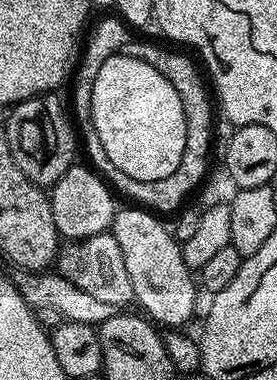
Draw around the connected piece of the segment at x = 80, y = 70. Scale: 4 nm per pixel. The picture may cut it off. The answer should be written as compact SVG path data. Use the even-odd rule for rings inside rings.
M112 16L113 18L101 18L97 23L92 26L88 31L87 37L83 42L83 49L79 54L79 61L75 66L75 73L71 78L71 86L73 82L73 110L71 106L71 118L75 123L76 133L79 135L79 142L83 146L83 154L85 158L88 158L90 154L93 154L92 158L88 159L88 165L92 167L92 169L96 170L97 173L101 173L102 170L105 170L102 178L105 175L109 174L109 177L106 178L106 182L109 179L113 178L113 181L110 182L110 187L114 182L117 182L117 185L113 188L116 190L118 186L121 186L118 192L118 195L121 195L123 191L125 191L125 186L137 186L139 183L137 180L133 182L125 182L125 178L127 176L127 172L123 172L122 174L117 174L119 168L113 170L114 166L109 166L109 162L105 162L105 155L101 154L101 147L103 144L99 144L99 136L95 132L95 124L93 123L93 117L91 116L91 92L93 91L93 85L95 84L95 76L99 76L99 68L103 68L103 60L107 60L112 54L122 53L125 49L125 45L131 40L131 30L130 27L126 26L124 22L121 21L120 17ZM77 74L77 75L76 75ZM77 121L77 122L76 122Z

